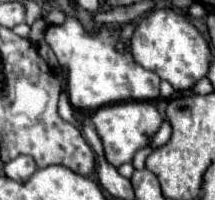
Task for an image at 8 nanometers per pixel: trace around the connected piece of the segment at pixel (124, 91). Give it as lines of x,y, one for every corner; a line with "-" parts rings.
68,18
62,26
50,26
50,46
60,66
68,68
68,96
74,108
94,110
124,100
160,98
158,74
146,72
140,64
134,62
130,54
116,52
114,30
102,28
100,32
92,32
78,22
78,32
76,32
74,20

